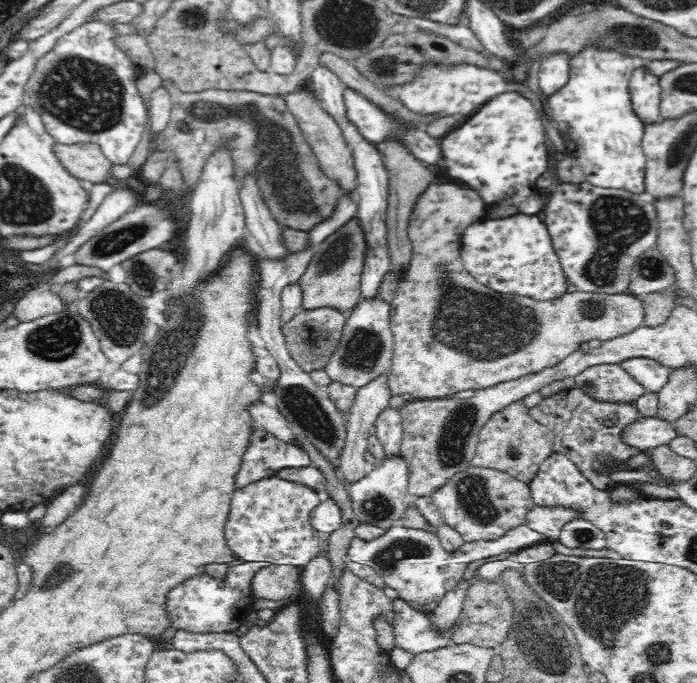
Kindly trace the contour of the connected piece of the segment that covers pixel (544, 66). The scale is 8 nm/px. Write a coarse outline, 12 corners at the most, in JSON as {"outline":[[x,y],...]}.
{"outline":[[567,52],[541,60],[538,82],[549,97],[569,81]]}

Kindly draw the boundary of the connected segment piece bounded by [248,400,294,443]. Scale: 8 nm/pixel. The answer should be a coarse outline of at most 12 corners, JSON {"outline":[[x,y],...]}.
{"outline":[[257,401],[249,408],[253,428],[284,442],[294,433],[278,407]]}

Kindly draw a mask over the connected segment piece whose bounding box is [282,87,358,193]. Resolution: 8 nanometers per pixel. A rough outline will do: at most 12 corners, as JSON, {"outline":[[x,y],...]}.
{"outline":[[309,87],[282,97],[323,174],[353,193],[352,149]]}

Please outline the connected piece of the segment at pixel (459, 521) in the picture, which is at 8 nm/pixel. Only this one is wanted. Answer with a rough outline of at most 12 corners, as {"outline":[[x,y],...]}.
{"outline":[[472,465],[431,494],[465,541],[497,539],[536,506],[529,485]]}

